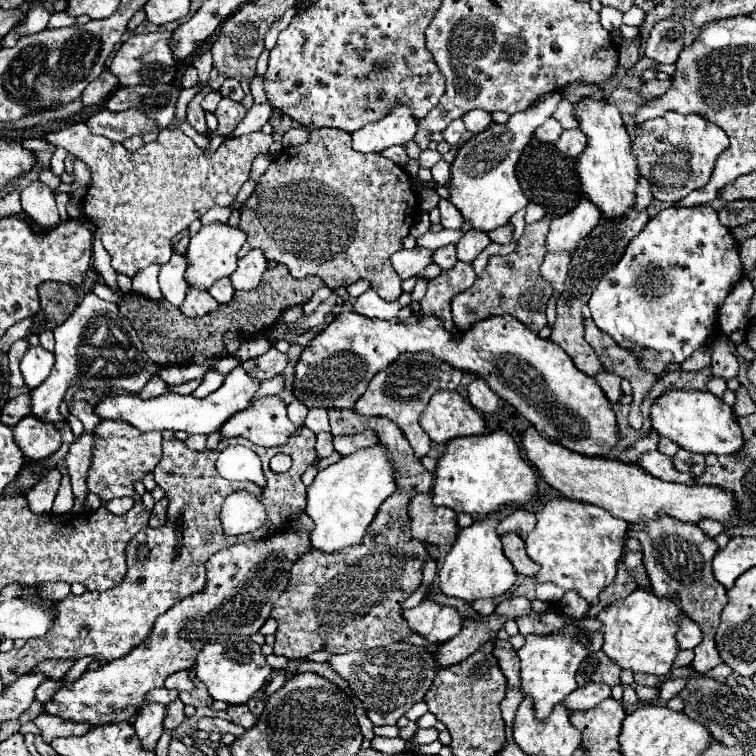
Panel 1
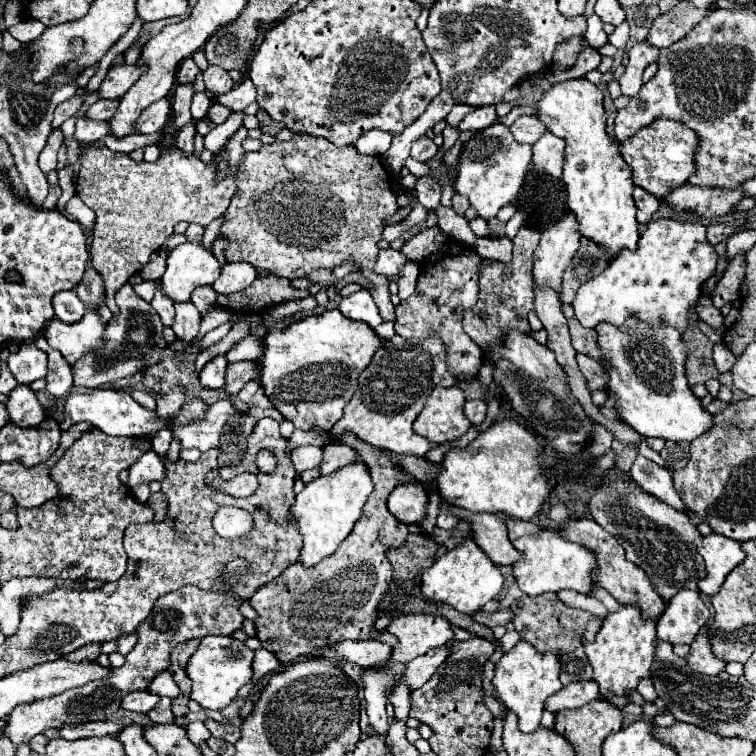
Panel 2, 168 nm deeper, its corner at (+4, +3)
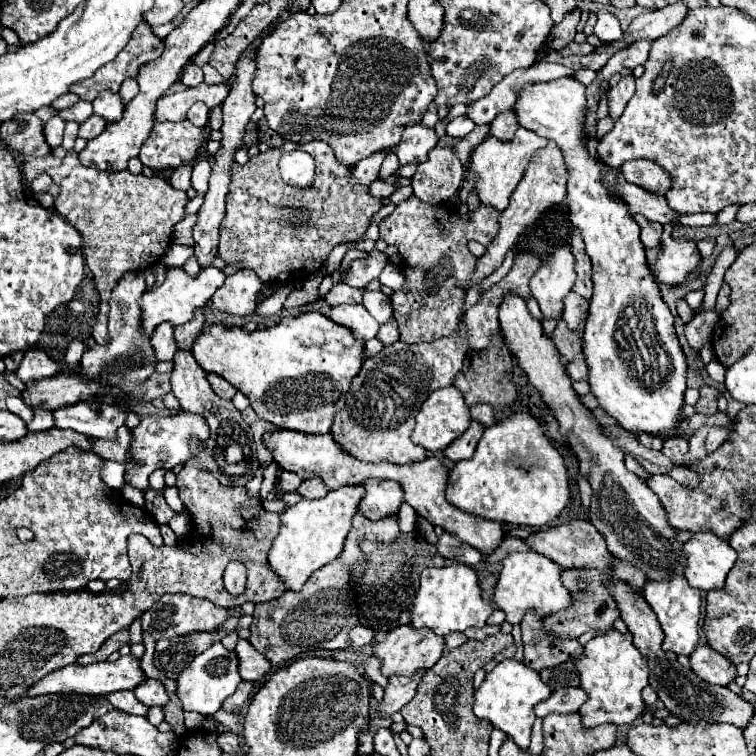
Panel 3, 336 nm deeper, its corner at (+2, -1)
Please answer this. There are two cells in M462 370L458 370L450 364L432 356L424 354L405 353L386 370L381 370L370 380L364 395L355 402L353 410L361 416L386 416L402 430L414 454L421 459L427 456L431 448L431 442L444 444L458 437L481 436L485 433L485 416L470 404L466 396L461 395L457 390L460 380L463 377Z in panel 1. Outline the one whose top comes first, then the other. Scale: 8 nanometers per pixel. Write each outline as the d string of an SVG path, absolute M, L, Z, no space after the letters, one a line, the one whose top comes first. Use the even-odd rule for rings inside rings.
M405 353L392 362L388 369L381 370L374 375L364 395L355 402L353 410L361 416L390 417L404 433L405 438L414 449L414 454L421 459L427 456L433 440L419 424L419 418L432 396L438 391L456 391L463 374L462 370L438 358L424 356L424 354Z
M452 390L434 394L419 418L430 439L444 445L454 438L484 435L485 423L483 413Z

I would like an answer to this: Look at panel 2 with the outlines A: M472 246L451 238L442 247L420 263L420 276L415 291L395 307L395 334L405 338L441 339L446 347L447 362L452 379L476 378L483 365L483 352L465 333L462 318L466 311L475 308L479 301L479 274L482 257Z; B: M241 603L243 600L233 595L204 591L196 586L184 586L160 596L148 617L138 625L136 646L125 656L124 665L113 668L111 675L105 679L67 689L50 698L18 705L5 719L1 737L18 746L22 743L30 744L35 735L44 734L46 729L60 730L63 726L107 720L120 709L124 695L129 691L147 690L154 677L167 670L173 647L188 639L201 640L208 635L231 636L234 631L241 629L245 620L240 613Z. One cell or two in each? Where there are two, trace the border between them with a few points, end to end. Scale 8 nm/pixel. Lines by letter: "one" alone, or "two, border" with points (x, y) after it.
A: one
B: one

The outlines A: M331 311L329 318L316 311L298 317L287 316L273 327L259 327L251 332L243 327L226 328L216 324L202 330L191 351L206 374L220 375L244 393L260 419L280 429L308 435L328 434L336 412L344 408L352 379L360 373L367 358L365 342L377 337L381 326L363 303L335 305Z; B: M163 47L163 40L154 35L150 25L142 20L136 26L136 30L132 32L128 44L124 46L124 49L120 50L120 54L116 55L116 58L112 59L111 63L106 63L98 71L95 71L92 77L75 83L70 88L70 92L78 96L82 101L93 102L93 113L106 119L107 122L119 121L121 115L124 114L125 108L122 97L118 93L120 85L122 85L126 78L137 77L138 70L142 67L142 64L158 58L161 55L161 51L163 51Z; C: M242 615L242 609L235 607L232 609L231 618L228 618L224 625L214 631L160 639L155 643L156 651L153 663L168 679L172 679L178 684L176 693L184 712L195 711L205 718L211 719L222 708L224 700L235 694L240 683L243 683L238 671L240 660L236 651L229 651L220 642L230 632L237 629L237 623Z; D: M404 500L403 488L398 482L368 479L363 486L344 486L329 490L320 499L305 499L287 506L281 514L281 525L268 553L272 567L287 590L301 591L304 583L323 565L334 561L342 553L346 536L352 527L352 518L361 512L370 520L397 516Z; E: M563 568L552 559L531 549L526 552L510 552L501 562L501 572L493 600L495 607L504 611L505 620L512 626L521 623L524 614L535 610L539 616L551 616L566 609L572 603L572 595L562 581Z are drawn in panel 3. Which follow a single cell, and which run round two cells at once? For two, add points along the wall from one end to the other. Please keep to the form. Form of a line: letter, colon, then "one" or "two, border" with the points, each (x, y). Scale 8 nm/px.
A: two, border (328, 318), (333, 322), (346, 326), (356, 337), (365, 341)
B: two, border (117, 92), (104, 89), (93, 101)
C: two, border (219, 642), (214, 642), (198, 654), (179, 673), (176, 681)
D: two, border (363, 485), (364, 493), (357, 504), (359, 511)
E: one

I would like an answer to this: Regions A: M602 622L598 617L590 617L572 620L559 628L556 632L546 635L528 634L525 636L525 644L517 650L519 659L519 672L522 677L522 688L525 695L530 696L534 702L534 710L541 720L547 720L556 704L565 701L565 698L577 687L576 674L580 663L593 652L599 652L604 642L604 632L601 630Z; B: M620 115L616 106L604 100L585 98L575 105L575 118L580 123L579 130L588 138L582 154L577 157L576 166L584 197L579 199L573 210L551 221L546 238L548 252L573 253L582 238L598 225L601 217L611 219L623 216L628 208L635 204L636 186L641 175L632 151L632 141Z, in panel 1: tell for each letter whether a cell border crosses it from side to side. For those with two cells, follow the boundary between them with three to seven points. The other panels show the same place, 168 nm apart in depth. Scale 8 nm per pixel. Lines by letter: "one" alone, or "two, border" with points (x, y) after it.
A: one
B: two, border (584, 196), (601, 211), (602, 216)

